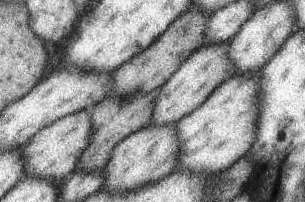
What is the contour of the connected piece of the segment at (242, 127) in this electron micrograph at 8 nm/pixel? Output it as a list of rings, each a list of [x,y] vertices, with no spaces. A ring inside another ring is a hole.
[[[262,69],[249,73],[236,73],[226,79],[218,88],[208,96],[206,102],[202,103],[196,110],[183,116],[177,123],[177,133],[181,154],[178,156],[178,169],[188,169],[192,172],[203,172],[208,176],[225,171],[228,167],[238,164],[239,158],[246,155],[254,144],[259,119],[259,81]]]

